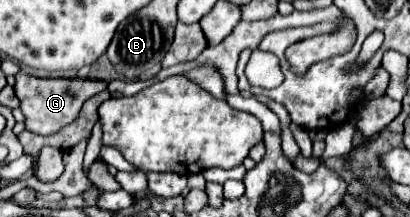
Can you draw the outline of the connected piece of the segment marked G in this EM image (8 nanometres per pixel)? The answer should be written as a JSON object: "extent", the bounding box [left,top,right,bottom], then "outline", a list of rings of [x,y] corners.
{"extent":[16,73,106,135],"outline":[[[26,73],[16,75],[16,97],[20,99],[20,109],[26,117],[26,129],[38,135],[50,135],[62,129],[64,125],[72,123],[86,99],[106,89],[106,83],[102,81],[90,81],[90,79],[38,79],[30,77]]]}

